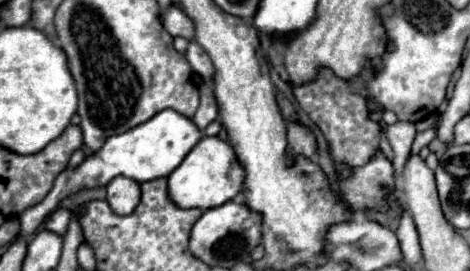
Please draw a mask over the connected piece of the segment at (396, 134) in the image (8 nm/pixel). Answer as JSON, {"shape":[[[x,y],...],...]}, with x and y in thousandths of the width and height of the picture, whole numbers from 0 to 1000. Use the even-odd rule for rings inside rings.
{"shape":[[[843,446],[838,461],[826,461],[817,476],[826,520],[830,520],[830,542],[838,557],[838,624],[843,624],[843,653],[855,646],[855,624],[872,579],[872,542],[877,542],[877,520],[881,520],[881,498],[885,498],[885,469],[872,454],[872,446]]]}

